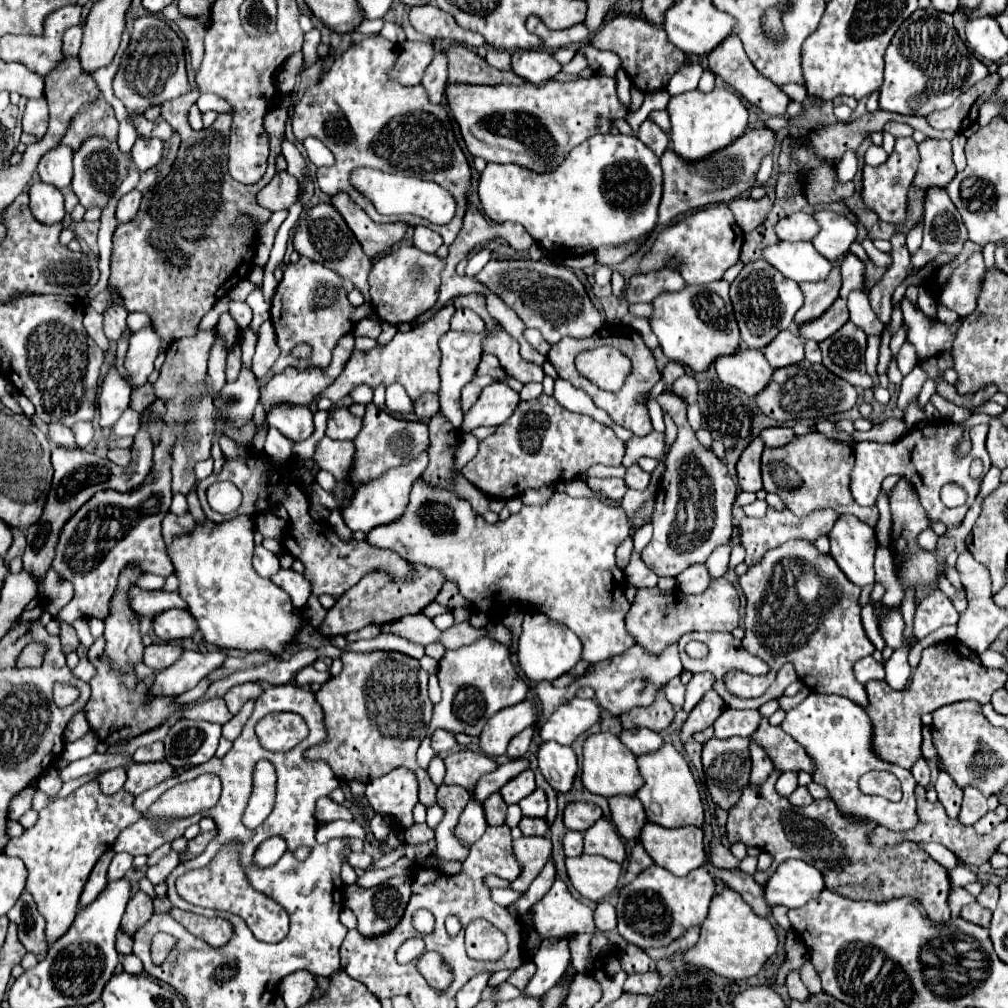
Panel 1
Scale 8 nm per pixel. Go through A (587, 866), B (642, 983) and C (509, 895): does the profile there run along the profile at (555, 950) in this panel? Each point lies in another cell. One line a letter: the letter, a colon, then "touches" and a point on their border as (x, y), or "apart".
A: apart
B: apart
C: apart

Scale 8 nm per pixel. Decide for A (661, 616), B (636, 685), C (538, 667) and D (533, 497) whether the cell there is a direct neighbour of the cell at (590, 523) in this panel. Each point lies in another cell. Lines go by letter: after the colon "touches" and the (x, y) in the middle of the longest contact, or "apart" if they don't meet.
A: touches (626, 626)
B: touches (615, 655)
C: touches (563, 624)
D: touches (539, 504)

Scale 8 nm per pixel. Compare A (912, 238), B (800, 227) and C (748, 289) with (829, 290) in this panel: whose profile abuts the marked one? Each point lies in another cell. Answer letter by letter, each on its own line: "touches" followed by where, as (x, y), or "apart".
A: apart
B: apart
C: touches (803, 301)

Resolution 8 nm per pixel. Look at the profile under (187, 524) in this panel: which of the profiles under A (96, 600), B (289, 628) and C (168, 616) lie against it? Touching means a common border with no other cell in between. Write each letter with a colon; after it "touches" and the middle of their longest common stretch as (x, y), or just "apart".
A: touches (161, 531)
B: touches (182, 536)
C: apart

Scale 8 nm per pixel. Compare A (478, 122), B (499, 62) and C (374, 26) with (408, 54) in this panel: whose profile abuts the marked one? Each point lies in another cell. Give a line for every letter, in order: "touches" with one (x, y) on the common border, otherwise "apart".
A: apart
B: apart
C: apart

